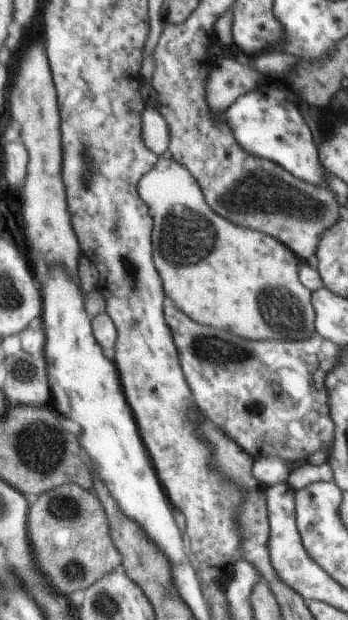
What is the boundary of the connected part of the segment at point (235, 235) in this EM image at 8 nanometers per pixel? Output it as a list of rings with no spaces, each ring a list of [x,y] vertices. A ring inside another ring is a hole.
[[[160,157],[157,165],[140,181],[140,194],[148,203],[154,219],[152,244],[157,269],[164,281],[166,294],[177,307],[181,308],[181,311],[197,323],[223,327],[251,341],[257,341],[257,331],[261,331],[261,339],[267,340],[271,335],[271,339],[291,342],[306,340],[315,333],[316,308],[312,304],[313,291],[309,291],[300,282],[302,259],[299,259],[287,245],[281,243],[281,240],[258,231],[241,229],[231,221],[219,217],[205,199],[204,191],[197,178],[188,167],[173,158]],[[201,237],[203,237],[203,245],[209,245],[209,249],[213,251],[209,257],[205,255],[203,263],[201,263]],[[213,261],[219,261],[219,265],[223,267],[227,263],[229,269],[217,271],[217,267],[213,267]]]

